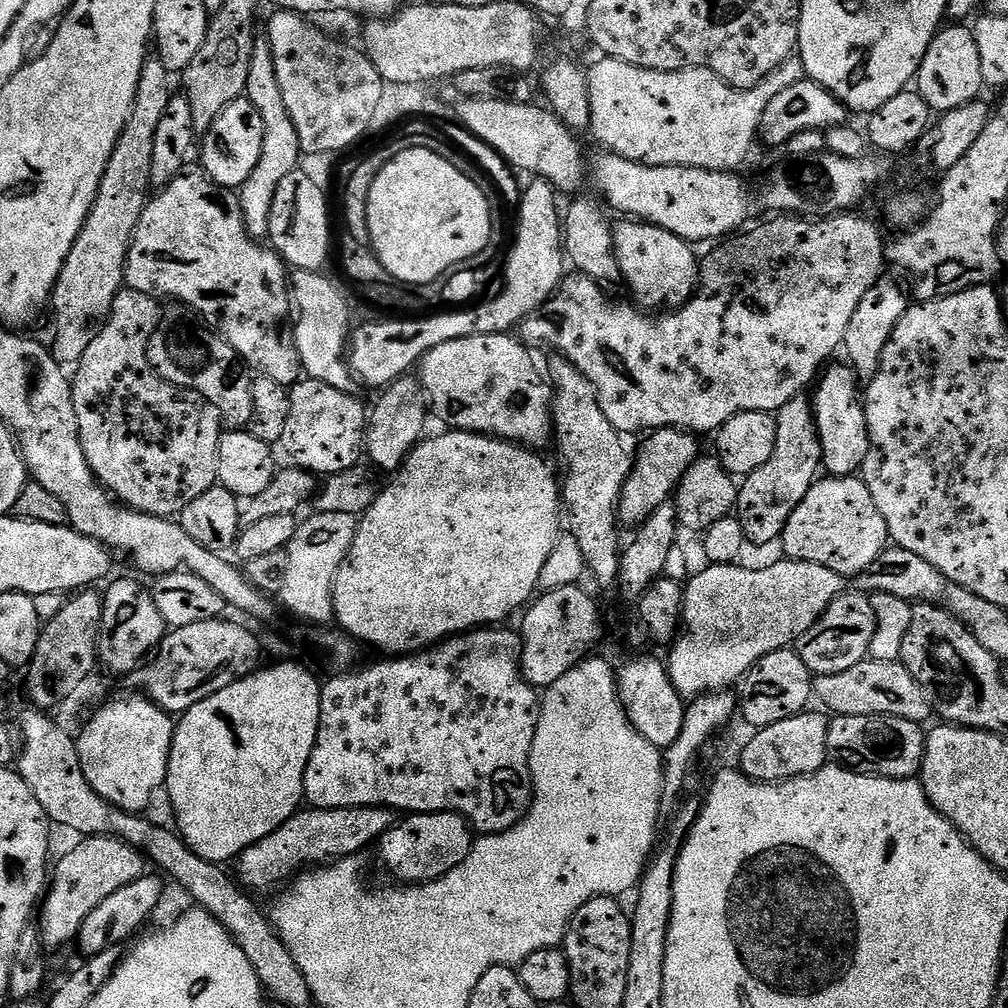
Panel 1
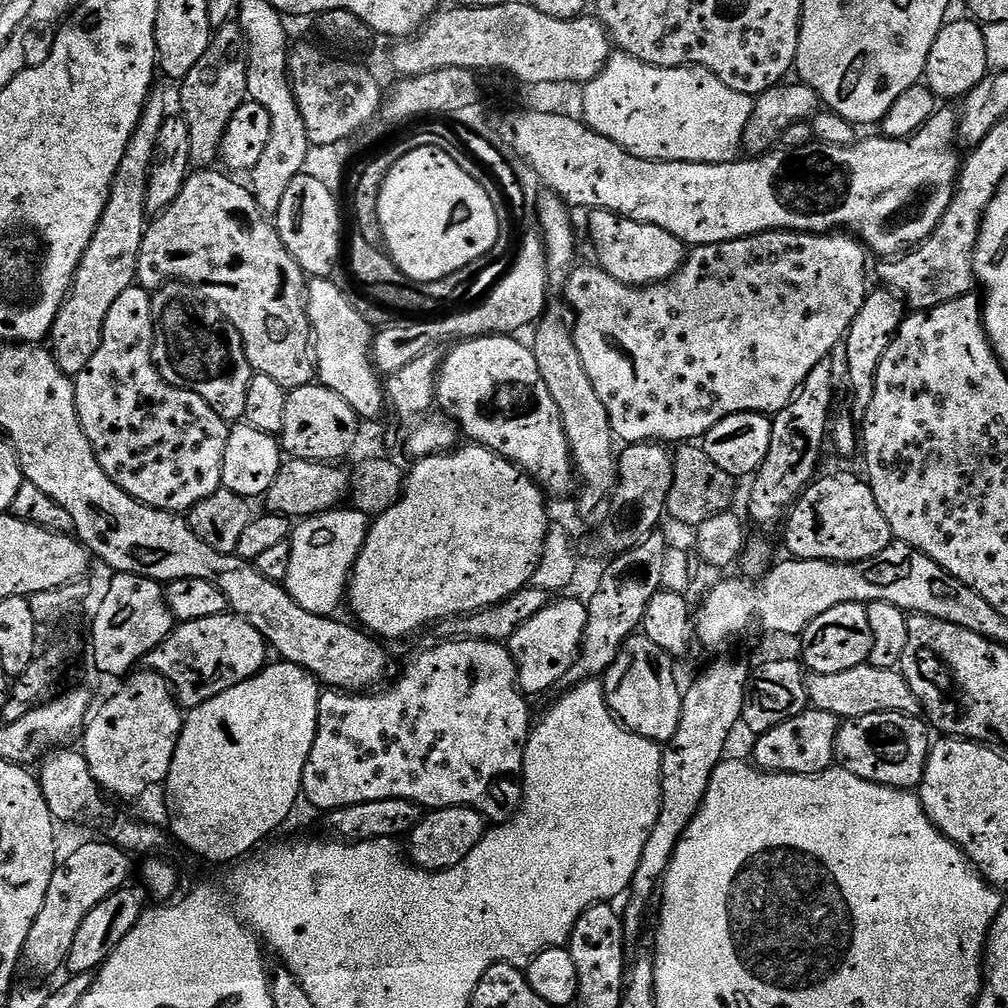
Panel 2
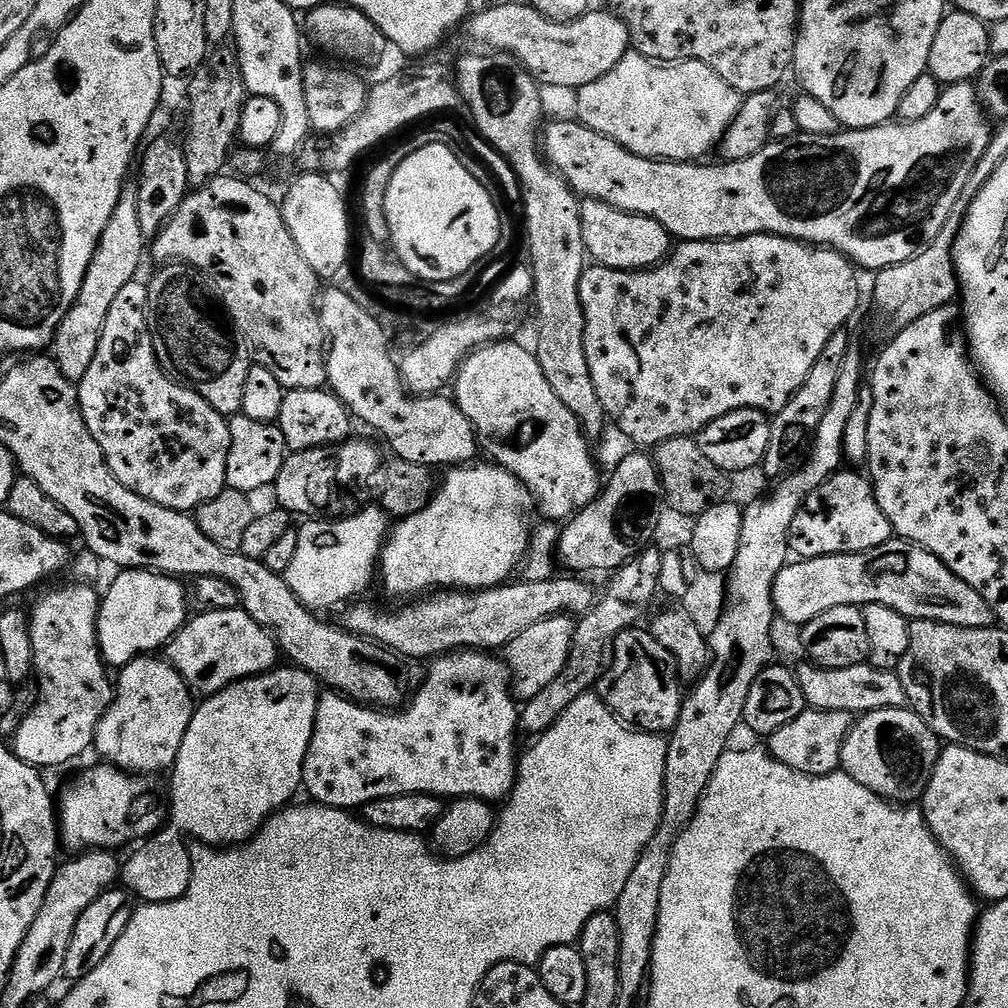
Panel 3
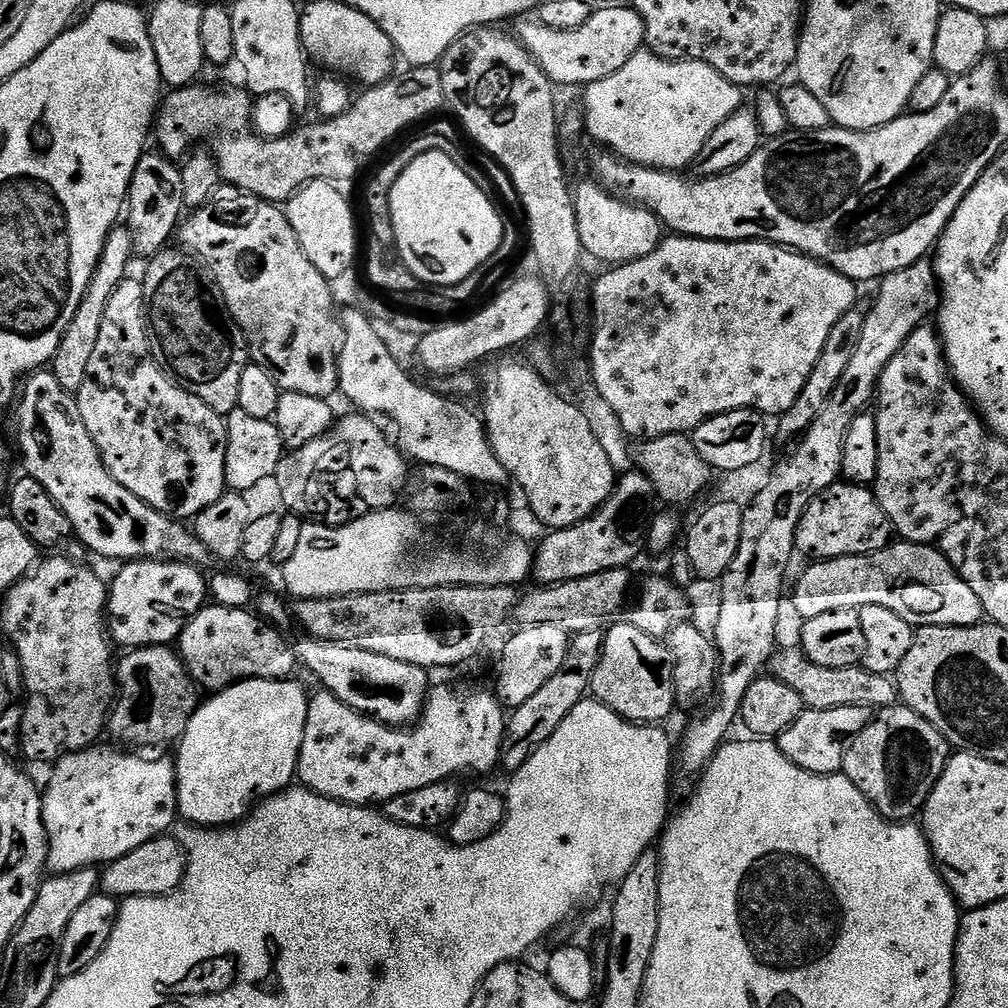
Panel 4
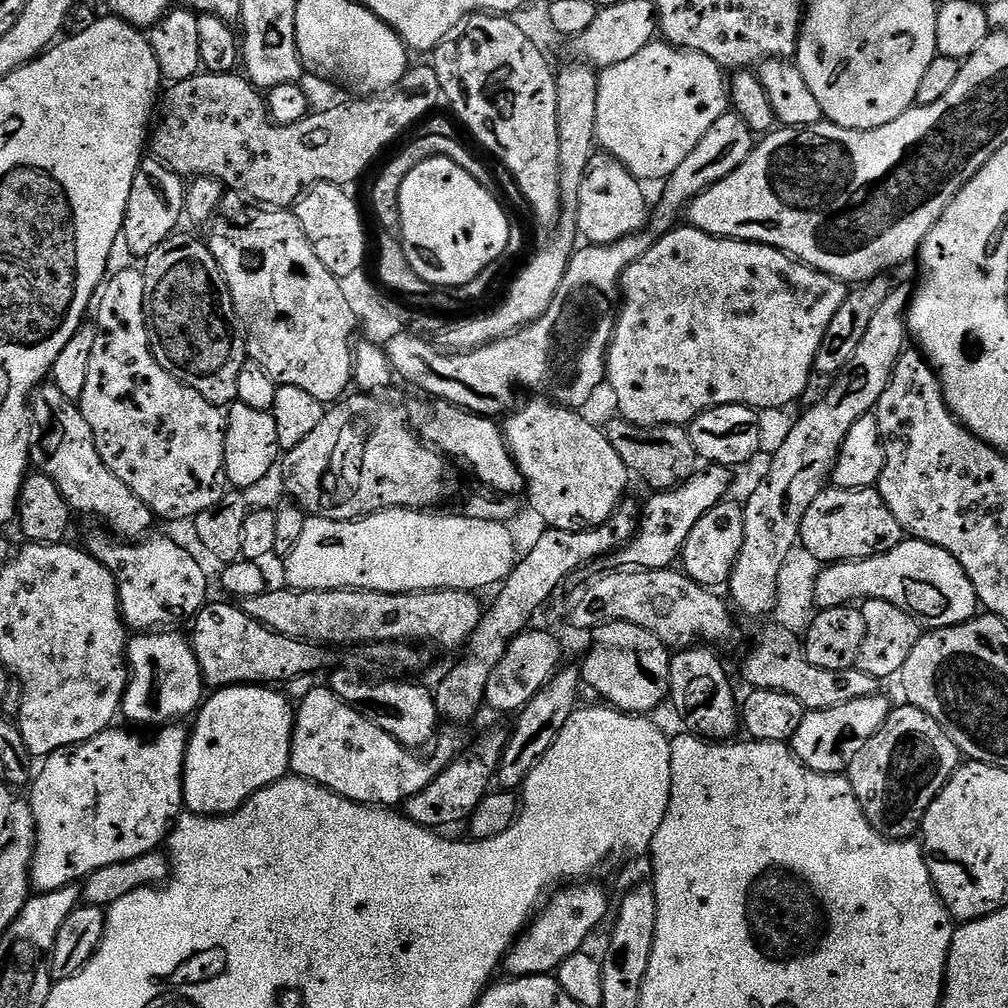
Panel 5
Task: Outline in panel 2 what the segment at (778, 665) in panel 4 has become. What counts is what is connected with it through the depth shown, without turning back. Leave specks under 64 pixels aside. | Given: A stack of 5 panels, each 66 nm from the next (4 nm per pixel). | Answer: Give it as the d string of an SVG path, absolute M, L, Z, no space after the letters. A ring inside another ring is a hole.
M870 663L859 664L854 666L854 670L842 670L842 674L811 673L807 682L809 705L817 712L834 714L841 721L857 720L866 714L879 712L914 716L921 711L914 690L910 690L906 678L896 668L879 668Z

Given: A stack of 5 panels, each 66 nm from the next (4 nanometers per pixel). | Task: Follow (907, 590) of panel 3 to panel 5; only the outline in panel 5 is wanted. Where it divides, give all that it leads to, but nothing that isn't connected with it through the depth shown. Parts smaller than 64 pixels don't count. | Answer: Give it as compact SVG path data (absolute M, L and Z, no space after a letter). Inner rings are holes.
M911 538L894 550L886 550L886 554L821 567L816 582L817 609L842 608L865 600L890 602L928 630L964 624L978 612L976 591L960 563L946 550Z

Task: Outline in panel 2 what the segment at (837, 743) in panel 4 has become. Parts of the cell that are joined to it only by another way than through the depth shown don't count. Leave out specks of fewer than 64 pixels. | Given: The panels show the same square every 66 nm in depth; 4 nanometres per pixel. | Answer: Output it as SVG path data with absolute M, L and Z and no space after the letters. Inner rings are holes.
M806 710L774 730L766 730L755 737L751 759L761 772L785 772L786 774L818 774L833 767L836 758L836 735L841 721L834 714Z

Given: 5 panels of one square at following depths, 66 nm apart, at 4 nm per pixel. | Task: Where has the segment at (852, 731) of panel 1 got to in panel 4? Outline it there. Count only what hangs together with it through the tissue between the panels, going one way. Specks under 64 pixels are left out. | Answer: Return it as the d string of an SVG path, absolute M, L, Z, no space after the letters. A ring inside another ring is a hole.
M881 708L852 739L844 756L843 775L848 777L876 807L878 814L893 822L908 822L921 815L938 778L948 765L948 739L912 708Z

